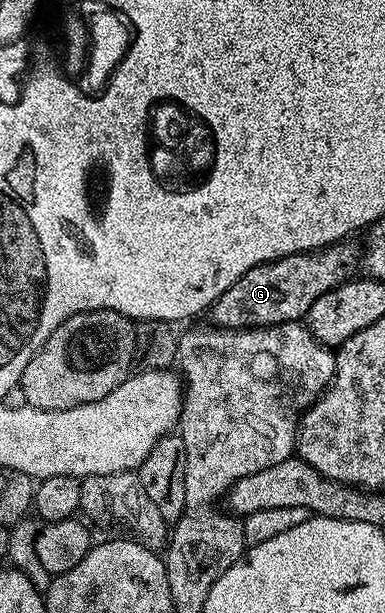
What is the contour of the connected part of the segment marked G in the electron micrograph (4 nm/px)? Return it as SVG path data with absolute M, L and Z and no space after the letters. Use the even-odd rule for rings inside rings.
M345 239L316 252L298 252L254 266L214 302L210 308L211 322L215 326L234 330L299 322L305 318L316 298L355 274L354 269L361 260L361 250L350 242Z

